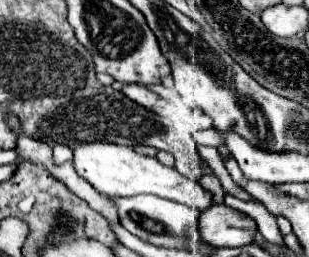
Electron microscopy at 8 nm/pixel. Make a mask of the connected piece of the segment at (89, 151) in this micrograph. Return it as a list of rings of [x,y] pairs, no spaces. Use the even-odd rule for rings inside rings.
[[[93,142],[93,144],[77,144],[73,148],[75,158],[73,164],[77,172],[93,184],[99,192],[115,196],[137,196],[137,194],[155,194],[173,202],[187,204],[197,210],[205,210],[209,204],[213,204],[213,194],[205,190],[201,184],[189,180],[187,176],[179,174],[175,168],[163,166],[157,158],[141,156],[133,152],[133,148],[119,146],[119,144],[105,144],[105,142]]]

